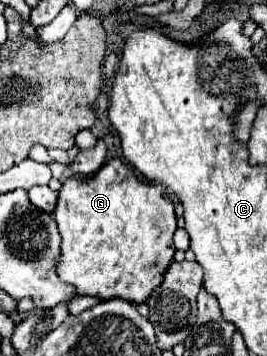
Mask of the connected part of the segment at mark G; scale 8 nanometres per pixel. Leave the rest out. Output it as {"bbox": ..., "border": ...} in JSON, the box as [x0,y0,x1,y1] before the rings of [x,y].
{"bbox":[53,158,177,302],"border":[[[111,158],[89,178],[67,178],[59,190],[53,216],[61,232],[61,262],[57,264],[57,274],[63,282],[73,284],[79,296],[145,302],[151,290],[161,284],[161,276],[173,260],[175,248],[171,236],[177,228],[173,200],[165,194],[165,188],[141,182],[119,158]]]}

